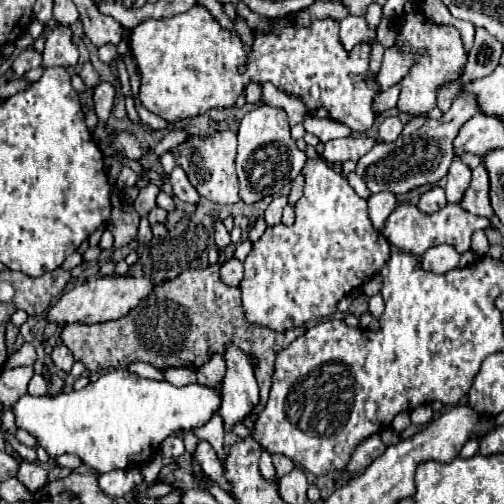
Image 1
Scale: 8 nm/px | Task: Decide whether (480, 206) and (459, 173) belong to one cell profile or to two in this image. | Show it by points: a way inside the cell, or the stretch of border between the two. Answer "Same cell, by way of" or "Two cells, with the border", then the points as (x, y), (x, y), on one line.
Two cells, with the border (458, 204), (460, 203), (460, 200), (463, 198), (464, 192), (469, 188), (472, 179), (472, 171)

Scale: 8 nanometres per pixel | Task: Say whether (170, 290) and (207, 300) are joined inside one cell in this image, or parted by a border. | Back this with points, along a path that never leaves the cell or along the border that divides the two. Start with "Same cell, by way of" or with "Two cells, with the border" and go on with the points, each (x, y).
Same cell, by way of (186, 302)

